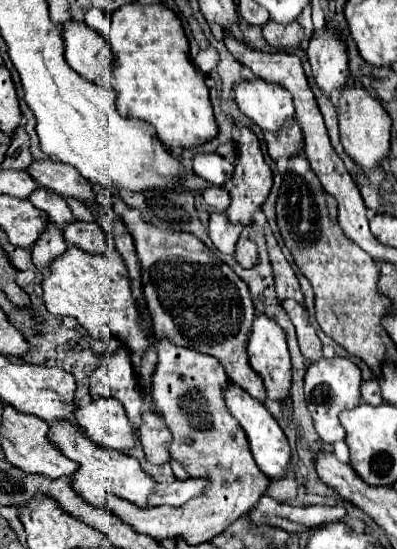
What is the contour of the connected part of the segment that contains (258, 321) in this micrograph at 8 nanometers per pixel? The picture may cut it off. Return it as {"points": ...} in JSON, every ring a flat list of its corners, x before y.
{"points":[[257,313,255,321,253,321,253,329,249,333,247,351,249,351,251,367,263,379,263,385,265,385,265,391,267,391,267,399,285,403,285,399,289,397,289,387,291,387,291,361,289,361,285,331,273,319]]}

